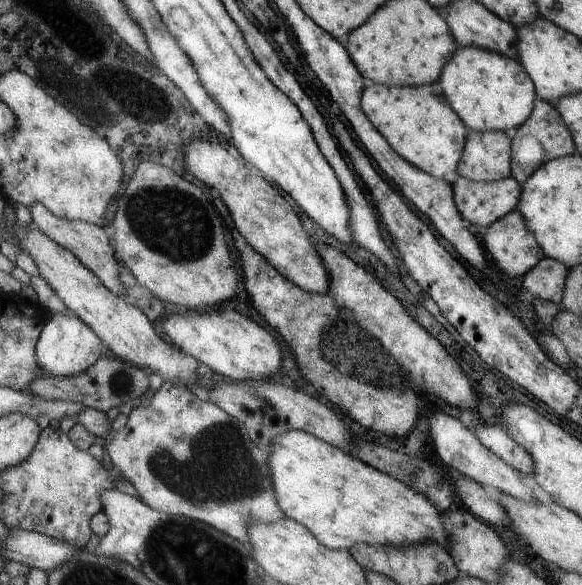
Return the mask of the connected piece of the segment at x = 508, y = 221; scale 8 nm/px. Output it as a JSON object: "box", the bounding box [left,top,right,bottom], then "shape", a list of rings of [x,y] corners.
{"box":[483,211,544,278],"shape":[[[511,211],[510,214],[503,218],[497,219],[495,223],[487,227],[487,233],[483,237],[485,249],[491,255],[491,259],[495,261],[499,271],[510,278],[516,278],[526,275],[533,270],[544,258],[542,247],[539,247],[538,241],[529,229],[527,229],[525,219],[519,215],[519,211]]]}

